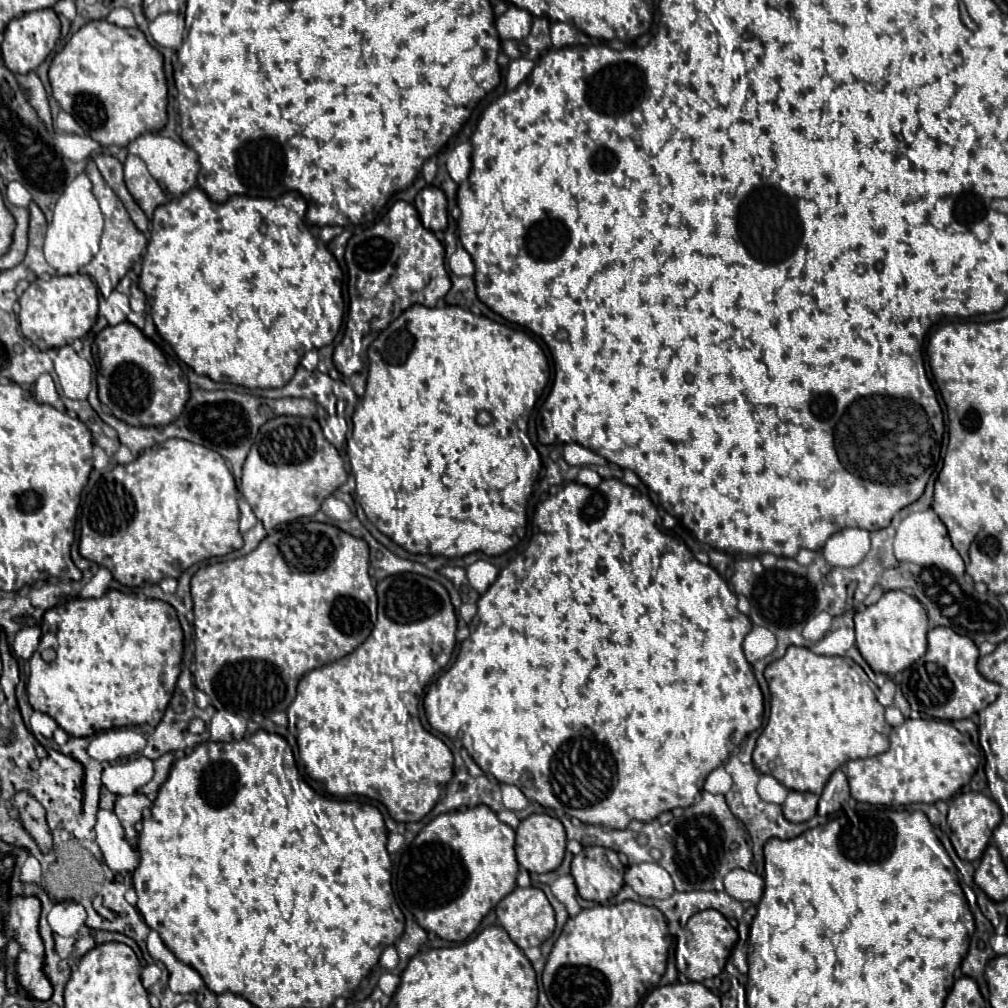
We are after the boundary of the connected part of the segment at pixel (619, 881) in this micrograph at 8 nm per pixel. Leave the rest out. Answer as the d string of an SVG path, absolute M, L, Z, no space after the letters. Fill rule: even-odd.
M584 847L572 861L572 877L576 881L578 893L586 901L596 901L596 903L606 903L610 897L614 897L622 885L624 885L624 871L626 867L620 863L620 857L616 851L606 849L606 847Z

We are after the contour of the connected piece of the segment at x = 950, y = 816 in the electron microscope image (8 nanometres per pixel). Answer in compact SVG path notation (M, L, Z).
M960 793L948 801L948 807L950 807L947 814L948 836L956 853L963 860L980 859L992 837L992 831L1002 821L1002 811L998 803L982 793Z

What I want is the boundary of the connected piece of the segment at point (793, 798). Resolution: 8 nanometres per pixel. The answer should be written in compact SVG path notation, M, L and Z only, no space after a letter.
M790 791L788 799L782 805L782 811L788 821L804 823L816 815L816 805L818 805L818 795Z

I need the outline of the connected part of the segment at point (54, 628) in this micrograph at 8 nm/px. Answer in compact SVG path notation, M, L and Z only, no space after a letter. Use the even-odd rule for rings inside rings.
M110 591L102 599L66 599L44 615L42 639L38 651L30 659L28 699L36 711L50 715L72 737L92 737L98 731L142 723L156 727L164 707L168 707L174 695L182 651L184 635L176 609L170 603L160 599L138 599L122 591ZM48 647L56 651L52 663L40 657Z

